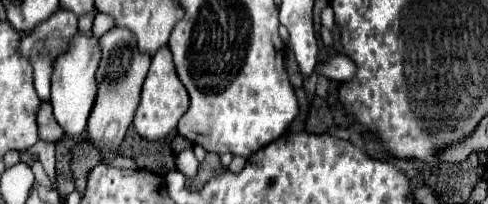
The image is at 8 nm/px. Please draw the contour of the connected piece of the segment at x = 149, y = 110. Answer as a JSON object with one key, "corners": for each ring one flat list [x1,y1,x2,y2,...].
{"corners":[[163,46,151,58,151,68,149,68,149,74,143,82,143,90,141,90,139,106,135,110,133,126,147,140,161,140,177,126,179,118,187,112,187,108,189,108,189,94,175,72,175,64,173,64,173,56,171,56,169,46]]}

